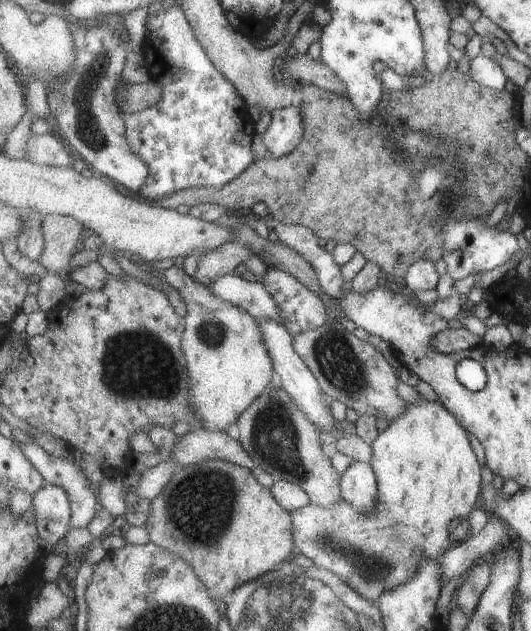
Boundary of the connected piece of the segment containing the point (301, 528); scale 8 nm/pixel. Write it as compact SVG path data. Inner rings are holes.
M424 394L419 396L418 404L414 405L410 403L410 410L406 412L404 416L397 418L394 422L385 430L382 431L378 440L374 445L374 458L371 464L376 469L380 494L378 496L376 508L372 514L362 514L358 508L354 508L346 498L342 498L340 502L334 504L332 508L324 508L322 505L310 503L308 506L301 508L300 510L293 511L294 516L294 534L297 544L297 551L306 555L308 558L314 560L315 564L322 568L330 569L332 572L342 576L346 582L356 592L359 592L364 598L378 603L379 600L390 590L406 584L412 576L418 576L418 572L422 572L422 564L425 560L442 560L445 554L448 554L452 550L452 530L456 526L459 520L467 519L473 510L476 510L476 502L480 500L480 496L483 495L484 485L482 483L482 466L480 464L480 458L474 450L474 444L472 444L472 436L470 436L469 429L455 412L450 412L450 409L441 402L432 402L428 398L424 398Z

